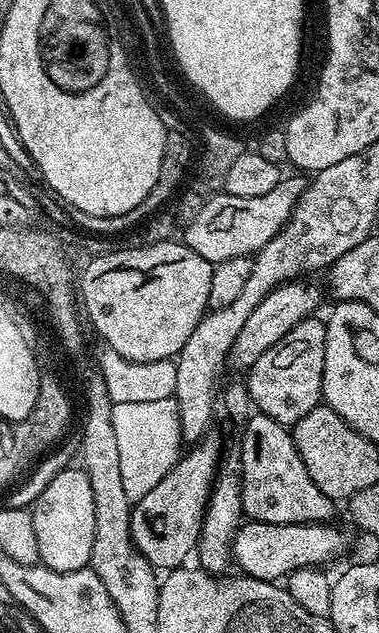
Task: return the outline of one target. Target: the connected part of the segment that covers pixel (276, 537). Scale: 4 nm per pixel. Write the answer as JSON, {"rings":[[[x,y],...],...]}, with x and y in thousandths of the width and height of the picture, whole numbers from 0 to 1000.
{"rings":[[[641,823],[631,831],[607,878],[620,896],[641,908],[686,918],[731,921],[773,900],[805,894],[858,896],[881,888],[923,863],[923,850],[884,828],[855,825],[784,825],[781,828],[718,828],[715,825]]]}

